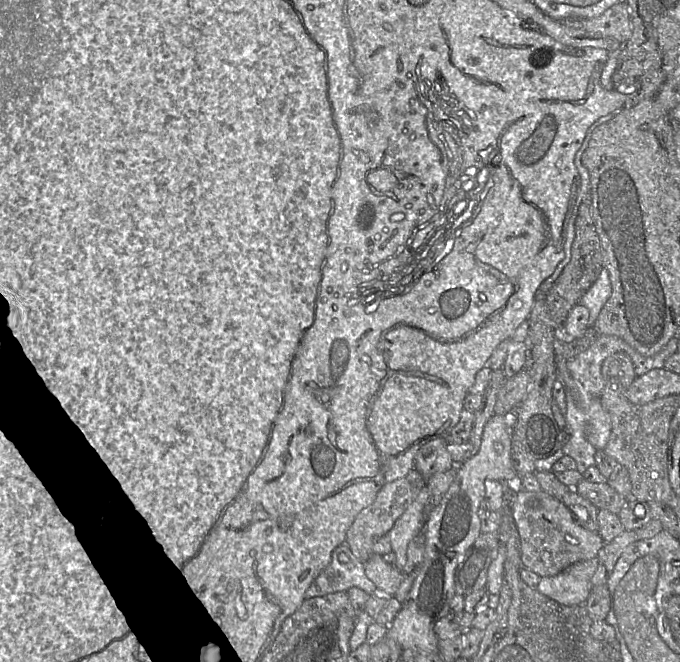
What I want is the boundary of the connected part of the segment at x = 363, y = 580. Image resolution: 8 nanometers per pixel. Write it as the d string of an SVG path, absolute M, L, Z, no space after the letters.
M343 543L332 553L328 566L314 579L304 593L304 600L357 587L372 596L376 585L365 574L365 563L358 560Z

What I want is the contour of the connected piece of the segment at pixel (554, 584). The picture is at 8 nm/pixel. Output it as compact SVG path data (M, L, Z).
M597 558L576 562L554 576L542 577L536 589L562 605L584 604L597 567Z

